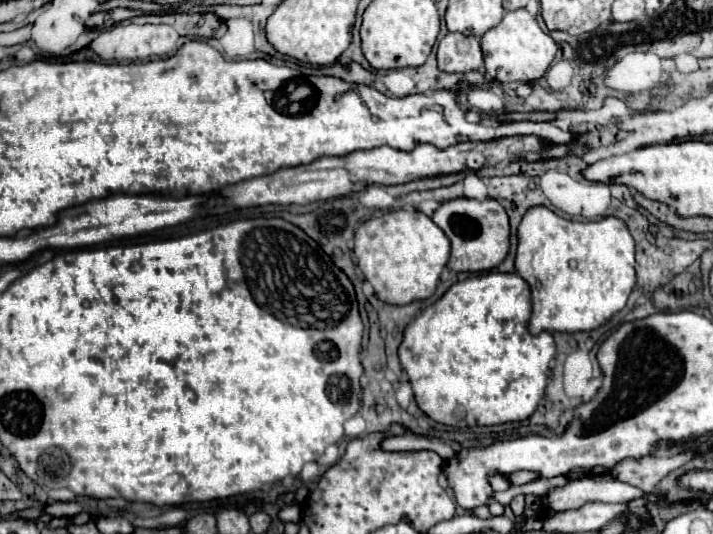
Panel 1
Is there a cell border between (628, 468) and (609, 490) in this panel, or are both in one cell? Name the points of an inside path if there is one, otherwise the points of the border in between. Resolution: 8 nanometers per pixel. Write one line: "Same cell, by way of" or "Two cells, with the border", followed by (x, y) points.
Two cells, with the border (612, 480), (621, 481), (621, 483), (631, 484), (633, 487), (638, 487), (639, 489), (641, 489), (643, 493), (651, 493)

